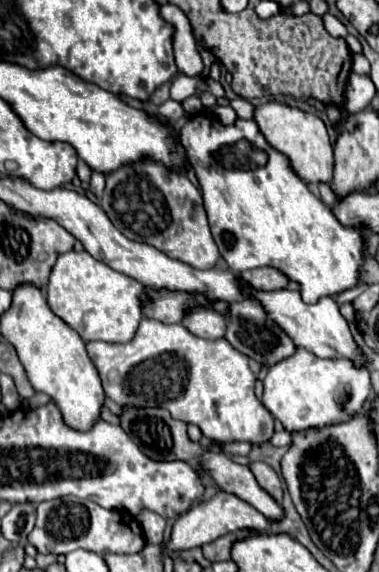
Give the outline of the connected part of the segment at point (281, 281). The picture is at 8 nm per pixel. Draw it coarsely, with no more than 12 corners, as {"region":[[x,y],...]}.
{"region":[[258,267],[240,277],[260,291],[288,285],[288,277],[274,267]]}

